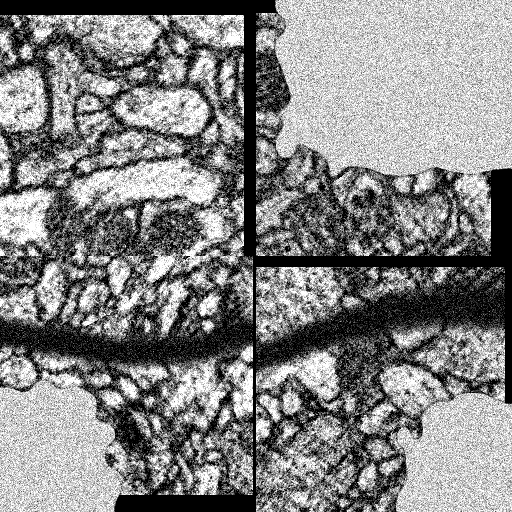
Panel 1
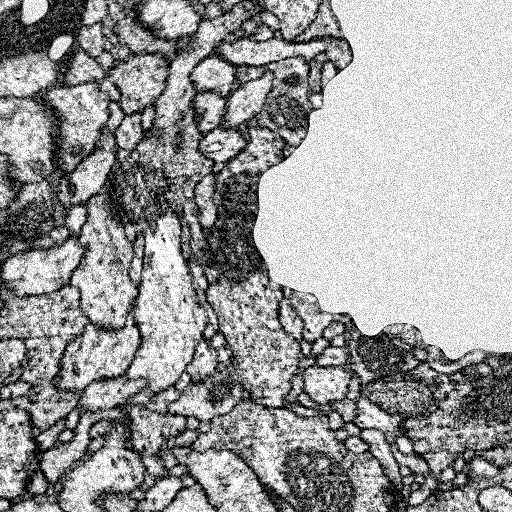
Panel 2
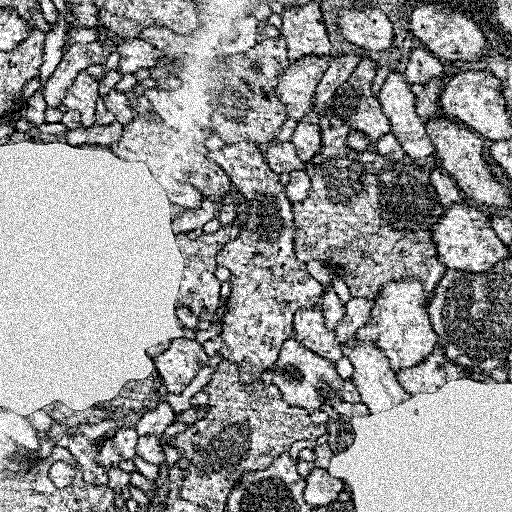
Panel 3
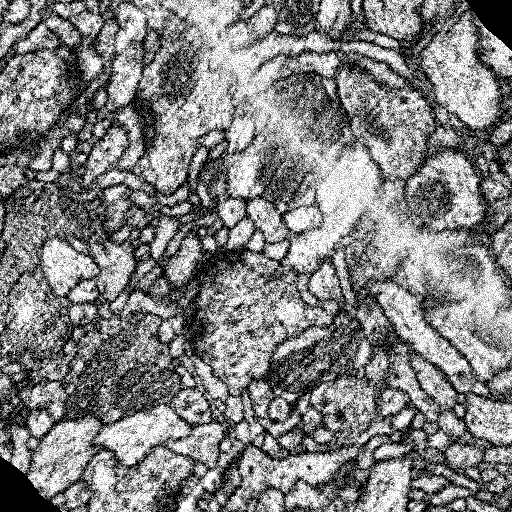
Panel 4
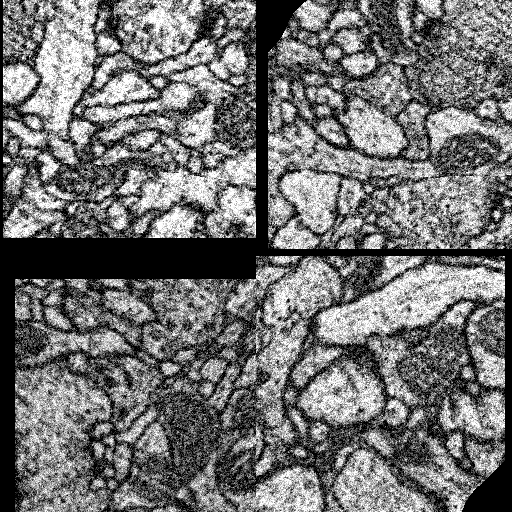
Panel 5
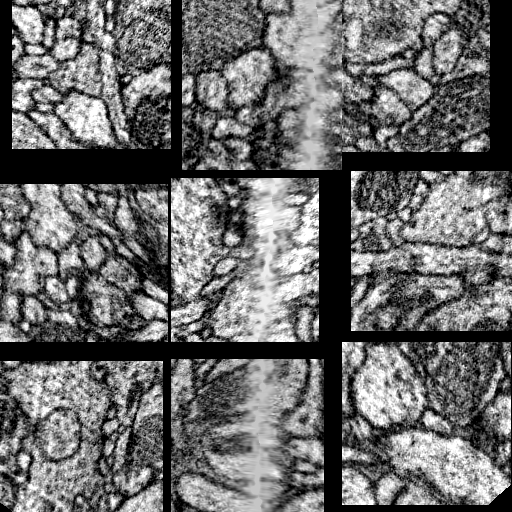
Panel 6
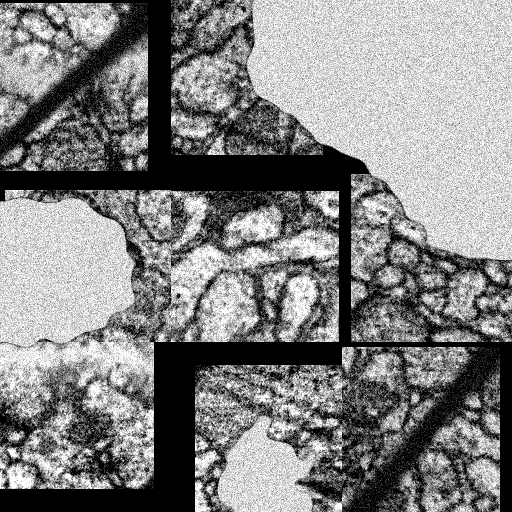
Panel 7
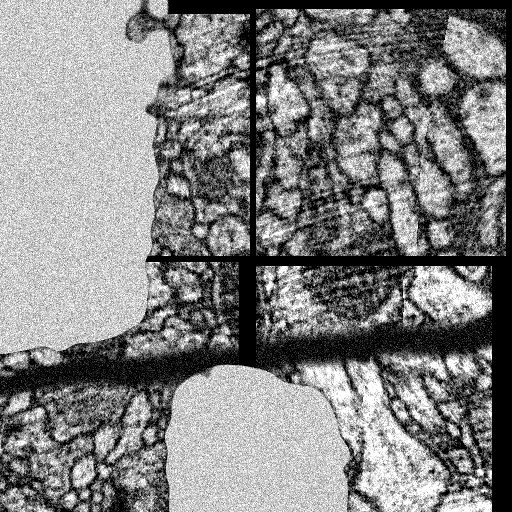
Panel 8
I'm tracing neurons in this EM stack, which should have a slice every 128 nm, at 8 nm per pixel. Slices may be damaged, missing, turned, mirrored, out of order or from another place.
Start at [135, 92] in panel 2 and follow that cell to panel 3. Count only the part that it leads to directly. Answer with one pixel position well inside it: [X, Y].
[354, 102]

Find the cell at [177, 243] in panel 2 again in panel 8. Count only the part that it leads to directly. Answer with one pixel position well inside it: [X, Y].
[405, 479]

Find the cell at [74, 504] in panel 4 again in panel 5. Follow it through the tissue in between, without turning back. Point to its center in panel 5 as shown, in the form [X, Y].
[329, 129]

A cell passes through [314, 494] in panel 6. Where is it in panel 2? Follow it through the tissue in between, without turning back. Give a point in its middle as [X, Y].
[17, 129]

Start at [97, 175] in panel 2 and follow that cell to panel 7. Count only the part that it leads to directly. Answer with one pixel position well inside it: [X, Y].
[301, 293]

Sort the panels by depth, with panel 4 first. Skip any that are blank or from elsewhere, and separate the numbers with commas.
4, 1, 5, 6, 7, 3, 8, 2

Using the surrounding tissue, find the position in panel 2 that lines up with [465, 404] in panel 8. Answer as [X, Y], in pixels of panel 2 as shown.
[30, 426]

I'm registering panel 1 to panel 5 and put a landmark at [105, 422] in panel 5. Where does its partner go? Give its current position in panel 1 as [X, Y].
[377, 184]

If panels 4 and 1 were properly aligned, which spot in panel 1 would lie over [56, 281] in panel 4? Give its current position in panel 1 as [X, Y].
[267, 444]

